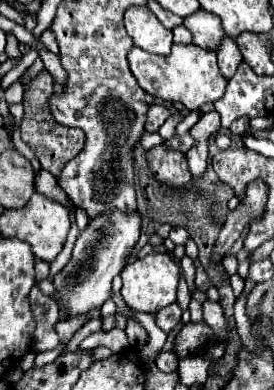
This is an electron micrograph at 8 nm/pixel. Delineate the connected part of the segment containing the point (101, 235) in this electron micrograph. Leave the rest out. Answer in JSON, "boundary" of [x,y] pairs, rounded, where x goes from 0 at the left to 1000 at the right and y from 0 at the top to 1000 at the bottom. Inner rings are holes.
{"boundary":[[[412,538],[361,559],[339,559],[310,595],[288,600],[266,656],[252,677],[201,708],[193,728],[208,738],[193,769],[223,769],[245,785],[252,810],[281,810],[318,800],[325,790],[361,790],[405,749],[405,718],[449,692],[485,646],[485,631],[507,615],[515,554],[500,544],[464,549]]]}

